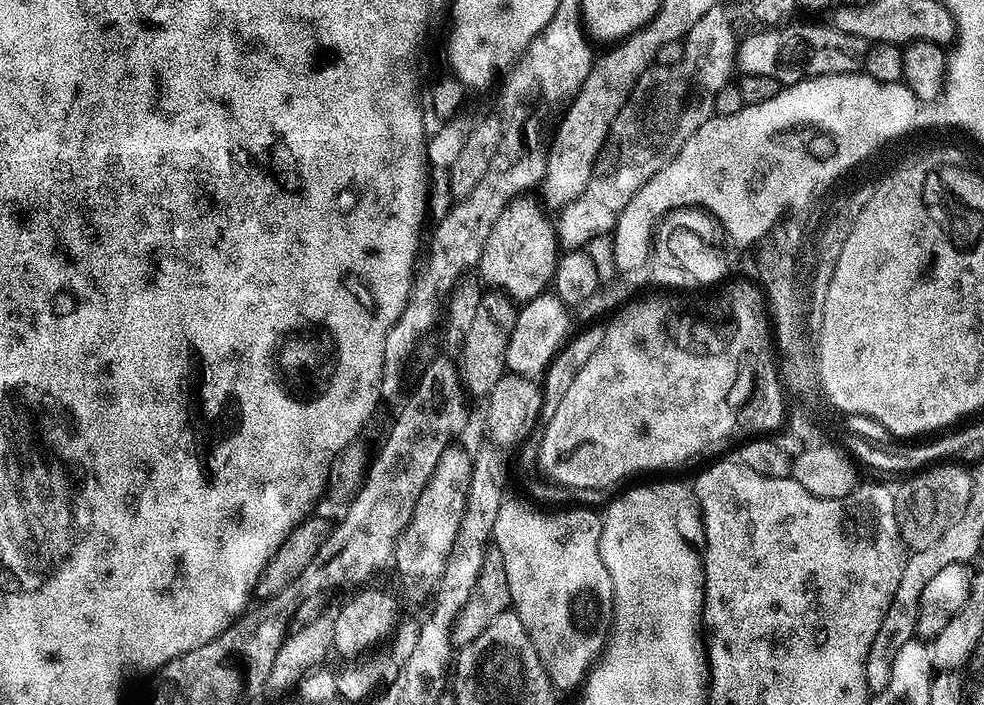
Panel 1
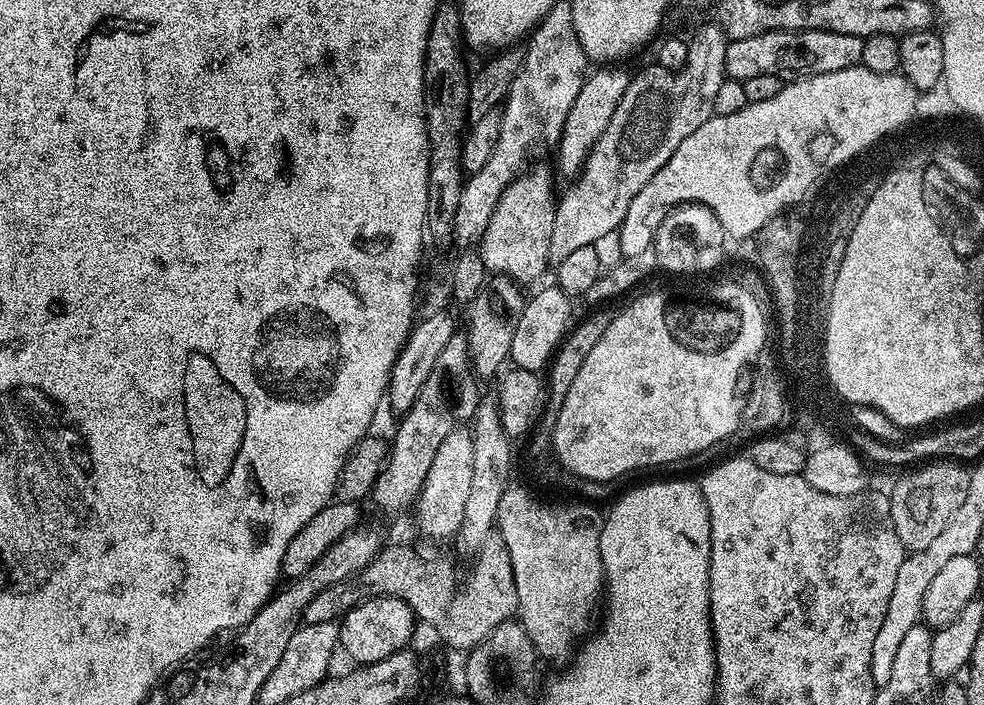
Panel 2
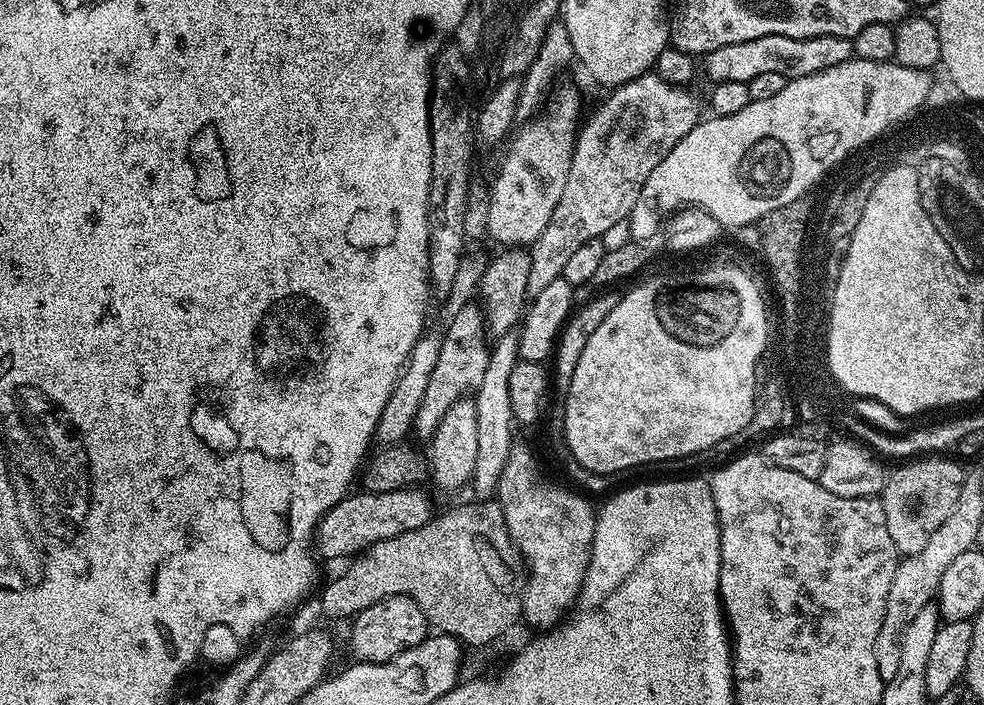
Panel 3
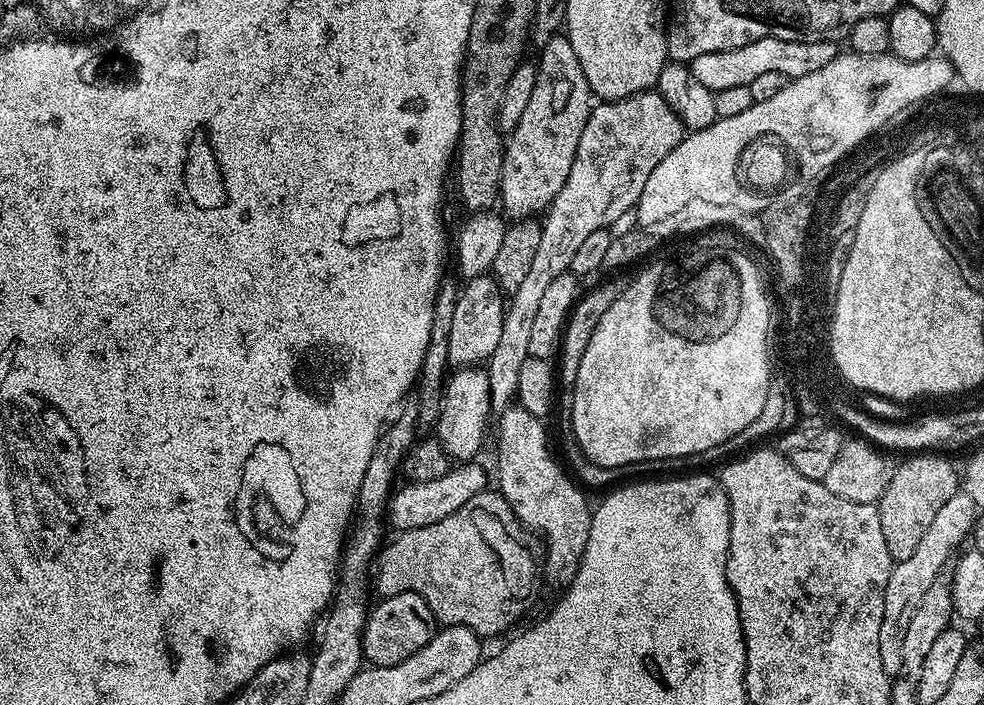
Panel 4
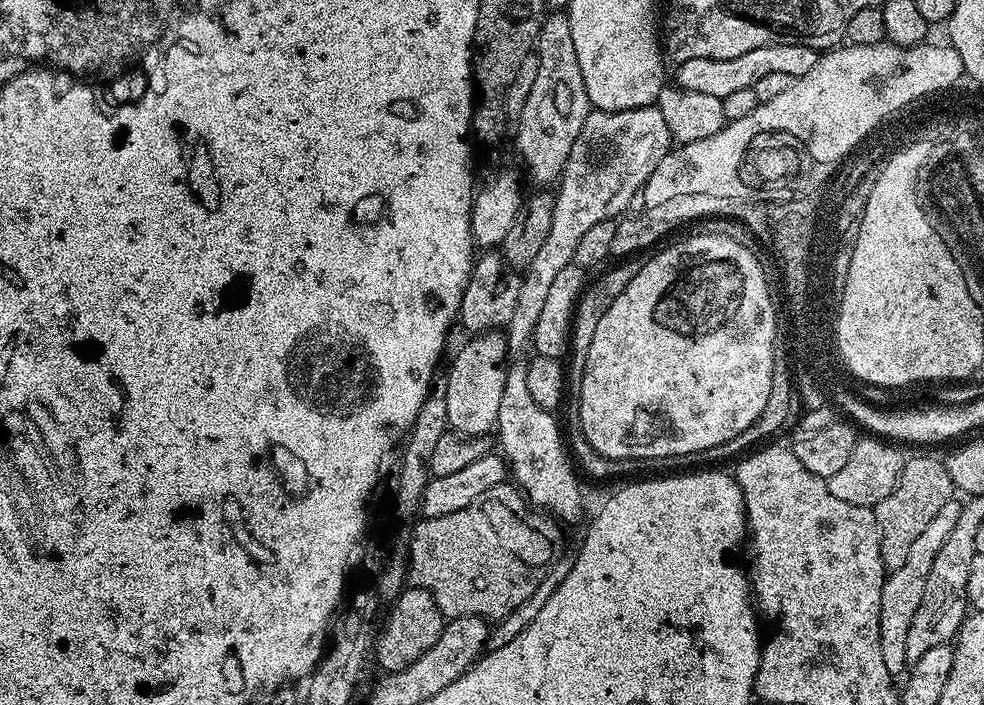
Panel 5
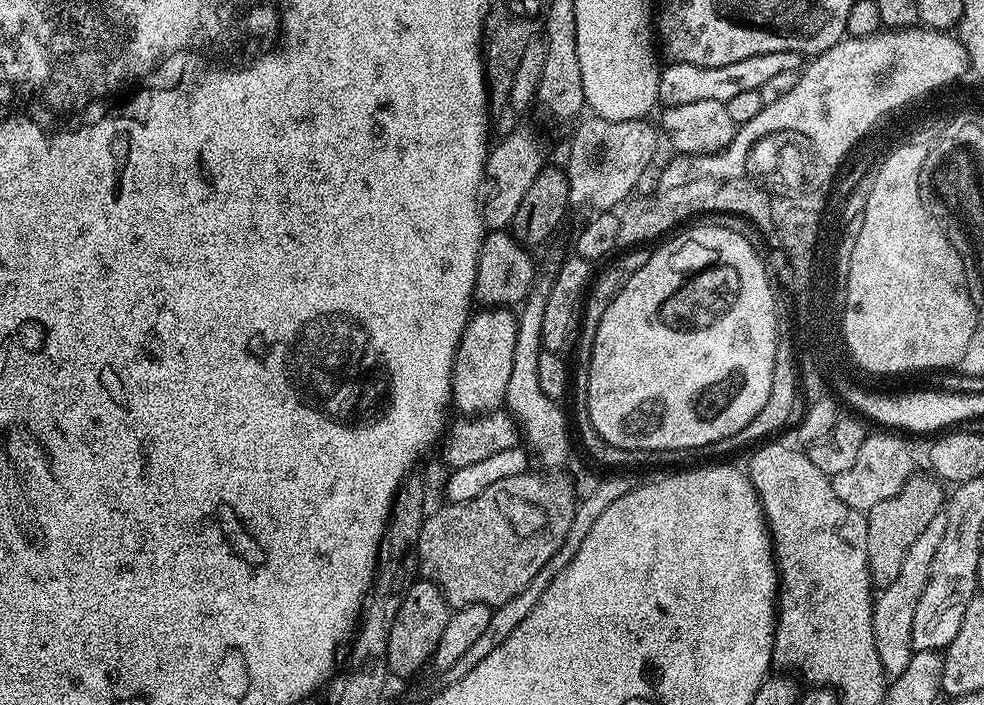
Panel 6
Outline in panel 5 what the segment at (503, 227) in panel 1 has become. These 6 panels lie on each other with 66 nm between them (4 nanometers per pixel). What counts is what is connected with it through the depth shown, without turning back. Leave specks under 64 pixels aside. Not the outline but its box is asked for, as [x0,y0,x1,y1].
[514,11,590,186]

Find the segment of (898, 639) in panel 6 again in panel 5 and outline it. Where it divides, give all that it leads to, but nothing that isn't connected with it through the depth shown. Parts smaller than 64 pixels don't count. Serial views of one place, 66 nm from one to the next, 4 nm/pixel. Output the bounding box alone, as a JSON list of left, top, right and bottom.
[880,498,962,677]

